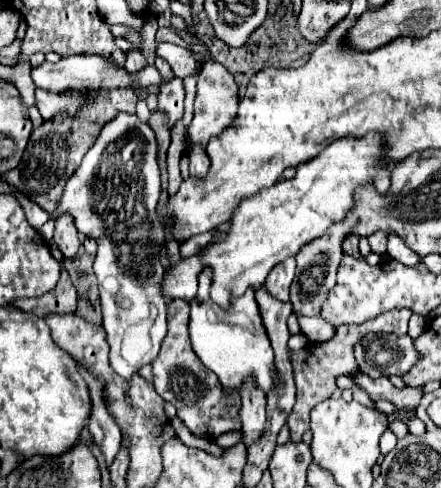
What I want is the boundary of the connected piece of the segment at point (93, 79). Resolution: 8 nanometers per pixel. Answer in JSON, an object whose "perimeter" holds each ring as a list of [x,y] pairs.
{"perimeter":[[[76,54],[76,56],[64,56],[60,58],[58,64],[50,64],[50,62],[44,62],[40,64],[38,68],[32,68],[32,80],[38,88],[42,90],[48,90],[48,92],[66,92],[66,90],[86,90],[86,88],[92,88],[92,90],[114,90],[114,88],[126,88],[130,84],[140,84],[140,88],[146,88],[146,86],[160,86],[164,80],[160,76],[160,72],[146,64],[142,70],[138,72],[128,72],[124,66],[118,66],[114,64],[110,58],[106,56],[88,56],[88,54]]]}

